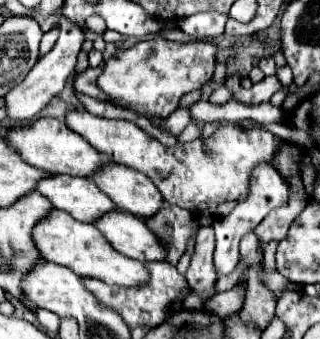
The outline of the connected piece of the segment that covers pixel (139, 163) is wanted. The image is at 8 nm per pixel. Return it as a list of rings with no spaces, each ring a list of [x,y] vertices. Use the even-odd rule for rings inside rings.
[[[86,109],[68,111],[64,121],[68,129],[82,135],[104,159],[112,159],[114,163],[126,165],[150,177],[168,203],[184,207],[192,213],[210,213],[212,217],[226,215],[234,201],[248,197],[252,171],[260,163],[272,165],[280,145],[286,145],[286,141],[262,129],[224,127],[210,135],[206,141],[210,153],[206,153],[198,139],[184,145],[164,147],[158,139],[146,135],[138,125],[130,121],[96,117]]]

